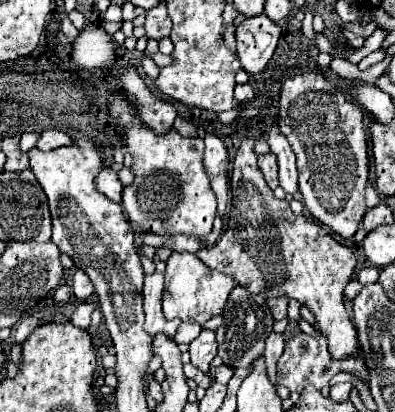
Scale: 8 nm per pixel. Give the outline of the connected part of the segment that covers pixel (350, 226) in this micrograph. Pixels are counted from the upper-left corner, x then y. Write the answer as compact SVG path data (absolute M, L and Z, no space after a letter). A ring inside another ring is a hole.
M303 71L283 81L277 121L279 129L283 129L283 135L287 135L297 155L299 193L309 213L317 221L329 225L337 235L345 239L355 235L357 225L367 211L365 183L369 177L369 159L367 159L367 137L363 129L363 117L365 117L363 109L355 101L349 101L343 93L339 93L321 71Z

